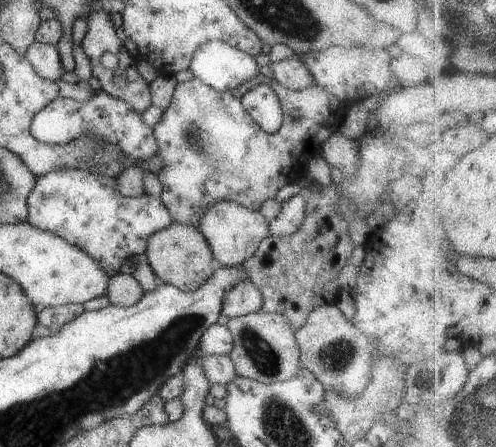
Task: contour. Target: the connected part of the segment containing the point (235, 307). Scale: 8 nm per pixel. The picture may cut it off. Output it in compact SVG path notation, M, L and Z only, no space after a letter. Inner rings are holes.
M249 279L237 283L223 297L220 313L228 318L248 315L260 310L262 305L262 296Z

